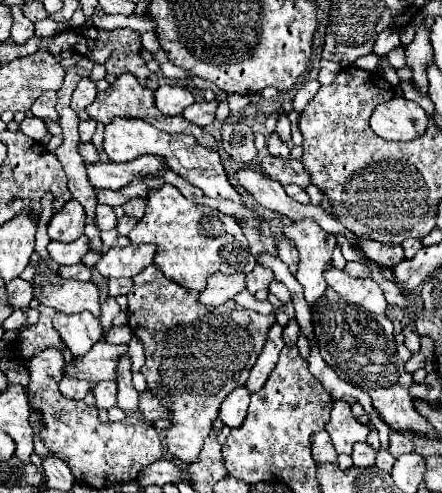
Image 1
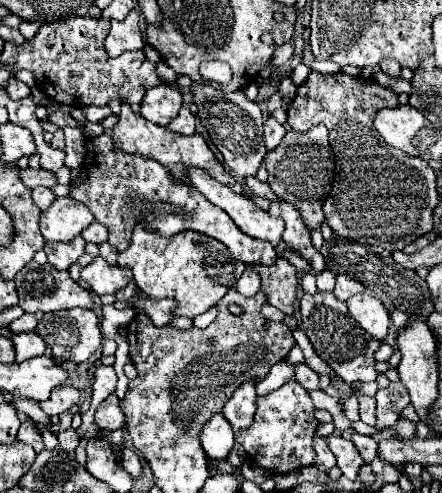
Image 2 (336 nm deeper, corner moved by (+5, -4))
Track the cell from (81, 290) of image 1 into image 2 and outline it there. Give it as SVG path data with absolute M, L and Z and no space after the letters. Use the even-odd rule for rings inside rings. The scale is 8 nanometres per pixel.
M29 262L27 266L23 266L21 272L17 272L15 276L15 286L17 286L17 294L19 294L19 306L25 312L53 312L53 310L67 310L67 308L93 308L93 294L85 288L81 288L71 276L69 272L59 272L57 268L53 268L51 264L37 264L37 262Z

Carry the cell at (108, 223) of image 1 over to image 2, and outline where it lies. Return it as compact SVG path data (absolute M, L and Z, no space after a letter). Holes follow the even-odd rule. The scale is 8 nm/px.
M93 222L89 228L85 228L85 230L81 232L81 236L83 236L83 240L85 240L85 242L101 244L101 242L105 242L105 240L107 240L107 228L105 228L103 224Z

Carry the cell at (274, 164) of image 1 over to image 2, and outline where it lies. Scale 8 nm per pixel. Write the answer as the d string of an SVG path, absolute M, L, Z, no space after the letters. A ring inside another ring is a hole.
M315 126L309 132L287 132L281 140L281 144L275 150L269 150L265 156L265 164L267 164L267 172L269 172L269 186L271 190L285 202L291 202L305 226L309 228L319 228L321 222L325 220L323 216L323 202L325 196L331 190L331 182L335 176L335 158L333 158L333 150L329 146L329 130L325 126Z

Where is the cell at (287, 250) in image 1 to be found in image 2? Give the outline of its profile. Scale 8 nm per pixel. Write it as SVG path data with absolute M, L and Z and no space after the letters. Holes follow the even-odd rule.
M317 292L317 294L303 294L299 298L299 314L301 314L301 328L309 336L315 352L321 360L325 360L339 378L347 384L367 384L375 382L375 352L379 350L381 342L369 336L349 314L347 304L335 298L333 292Z

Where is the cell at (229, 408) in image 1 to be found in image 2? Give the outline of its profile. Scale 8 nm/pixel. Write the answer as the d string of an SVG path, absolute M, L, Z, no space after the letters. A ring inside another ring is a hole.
M219 412L215 414L201 430L201 446L209 458L227 458L229 450L233 448L233 428L229 420Z

